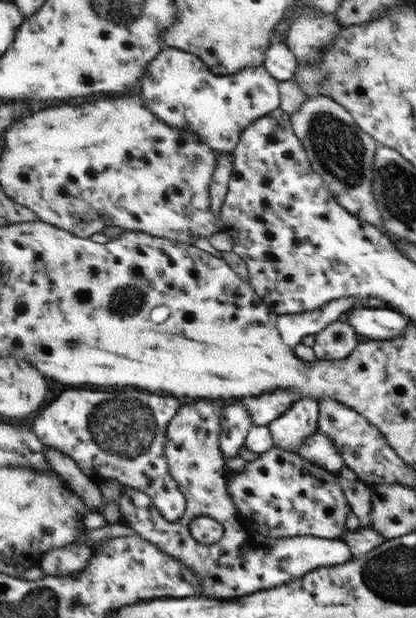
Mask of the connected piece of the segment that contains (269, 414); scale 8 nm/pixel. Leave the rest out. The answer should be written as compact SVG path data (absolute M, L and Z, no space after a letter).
M280 390L259 397L244 398L240 401L250 411L255 426L269 426L280 418L301 396L289 390Z

